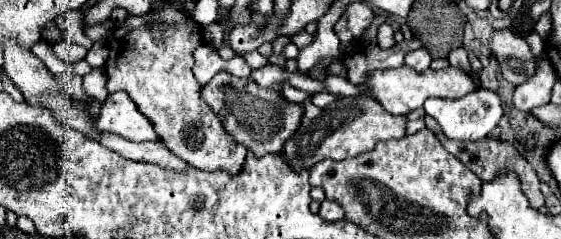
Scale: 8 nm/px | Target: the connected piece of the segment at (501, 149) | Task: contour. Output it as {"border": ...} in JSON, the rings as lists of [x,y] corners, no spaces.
{"border":[[[425,116],[425,124],[429,130],[435,132],[435,136],[441,140],[441,144],[445,146],[445,150],[449,150],[453,156],[457,156],[457,160],[461,160],[471,172],[475,172],[481,180],[485,182],[491,182],[497,174],[501,174],[503,170],[511,170],[517,174],[519,182],[521,182],[521,188],[523,188],[523,194],[527,196],[529,200],[529,206],[531,208],[541,208],[543,206],[543,194],[539,190],[539,178],[537,178],[537,172],[533,170],[533,166],[517,152],[515,146],[507,144],[507,142],[499,142],[495,138],[483,138],[483,140],[477,140],[477,142],[455,142],[455,140],[449,140],[445,138],[445,134],[441,134],[437,122],[431,118],[431,116]]]}

